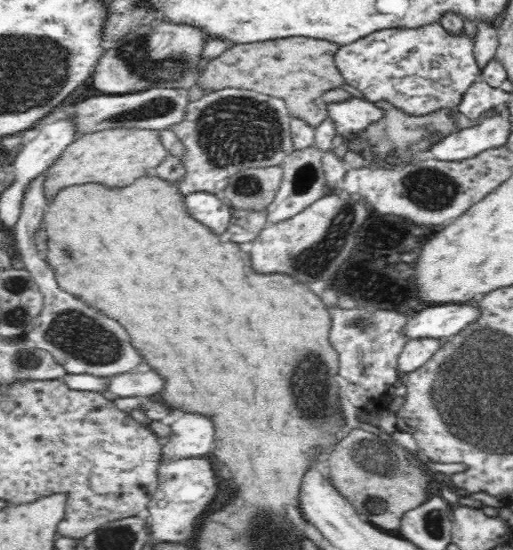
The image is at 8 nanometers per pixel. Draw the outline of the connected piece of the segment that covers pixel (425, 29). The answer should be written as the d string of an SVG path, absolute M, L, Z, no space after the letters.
M429 23L414 29L379 29L353 44L340 46L334 60L344 82L359 90L363 98L375 104L385 99L408 116L429 116L429 113L439 110L459 112L462 96L475 81L481 79L480 68L477 67L474 56L473 40L465 34L451 36L439 23Z

